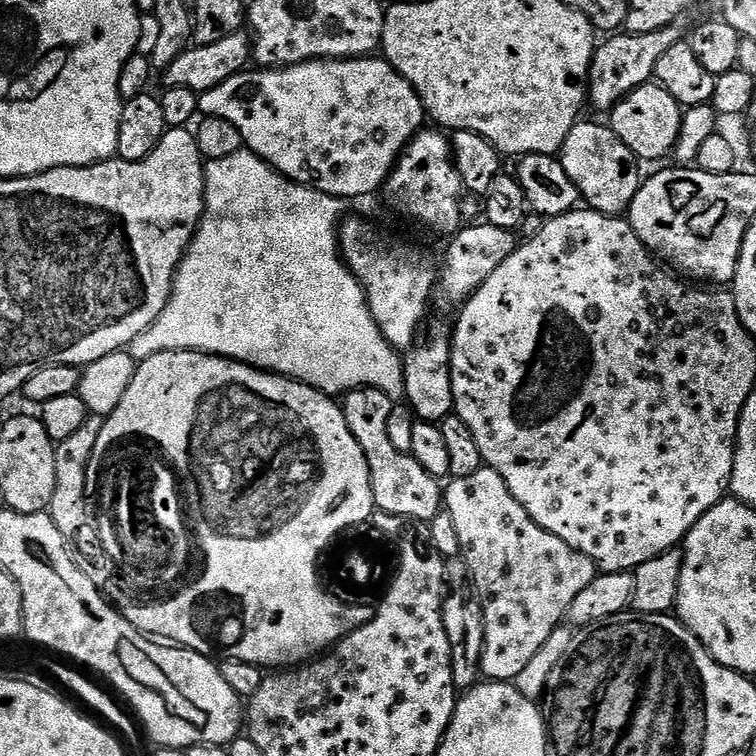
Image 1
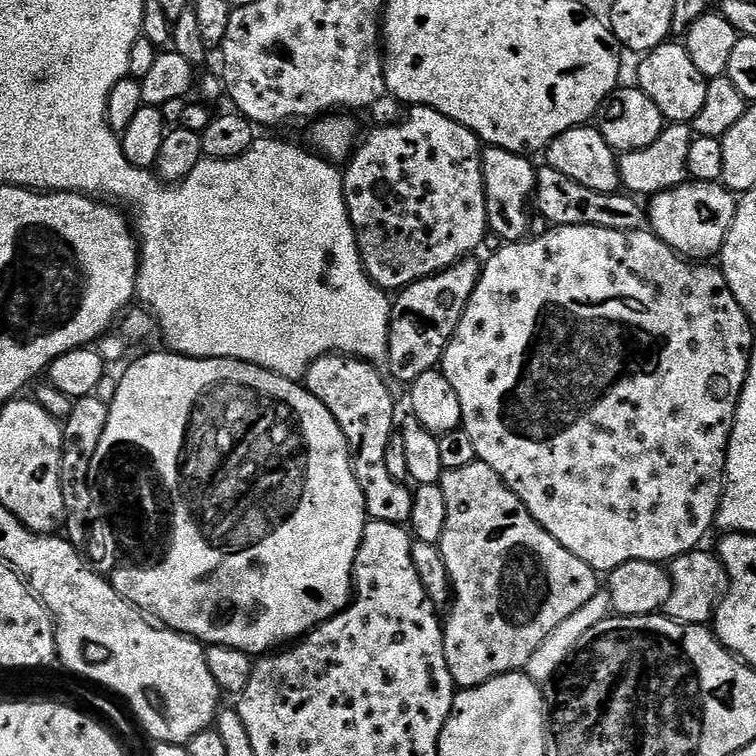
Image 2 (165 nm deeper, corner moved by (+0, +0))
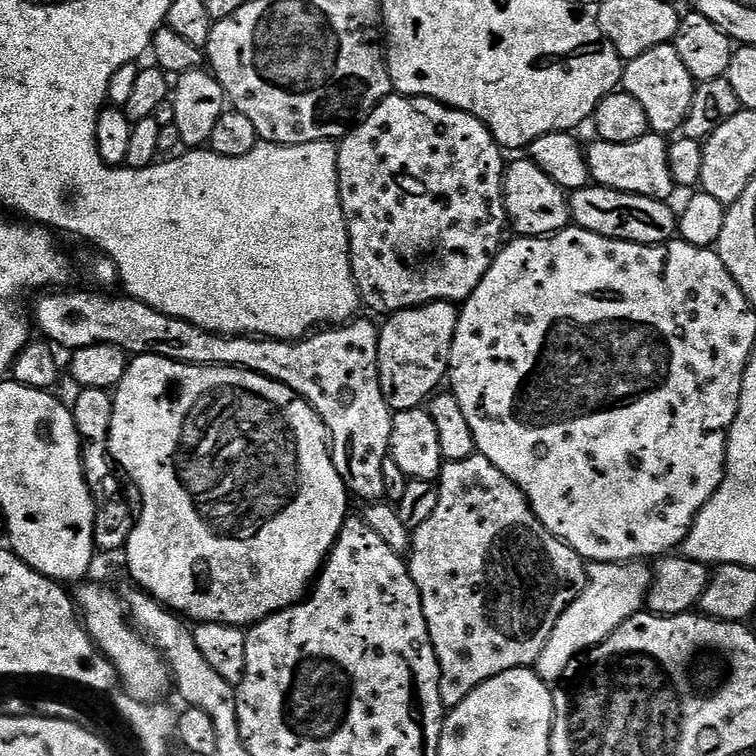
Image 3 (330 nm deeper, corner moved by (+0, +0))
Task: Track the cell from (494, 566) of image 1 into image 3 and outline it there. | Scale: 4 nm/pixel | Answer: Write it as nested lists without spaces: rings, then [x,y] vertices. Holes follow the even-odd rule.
[[[477,454],[462,462],[445,463],[440,470],[438,487],[440,490],[438,510],[434,510],[433,517],[412,532],[412,547],[407,553],[406,563],[408,573],[414,578],[414,586],[418,586],[430,642],[434,646],[436,657],[440,663],[442,702],[445,709],[451,710],[457,708],[475,688],[482,686],[482,682],[486,682],[506,670],[535,665],[536,659],[540,657],[550,638],[550,634],[554,634],[554,626],[558,622],[558,618],[562,618],[562,614],[580,596],[581,590],[586,586],[588,569],[585,561],[581,560],[580,555],[569,544],[563,544],[557,536],[550,534],[550,530],[546,530],[546,526],[542,526],[542,522],[538,522],[534,510],[528,504],[527,498],[524,497],[524,491],[514,482],[510,482],[510,478],[506,478],[506,474],[502,474],[502,470],[498,470],[484,456]]]

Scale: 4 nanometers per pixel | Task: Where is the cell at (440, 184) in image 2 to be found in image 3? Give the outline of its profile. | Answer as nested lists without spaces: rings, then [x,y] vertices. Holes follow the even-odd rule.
[[[389,94],[389,95],[388,95],[388,96],[387,96],[387,97],[386,97],[386,99],[385,99],[385,100],[384,100],[384,101],[383,101],[383,102],[382,102],[382,103],[380,103],[380,104],[379,104],[379,106],[377,106],[377,107],[376,107],[376,108],[375,108],[375,110],[374,110],[374,111],[372,111],[372,113],[371,113],[371,114],[369,114],[369,116],[368,116],[368,117],[367,117],[367,118],[365,118],[365,120],[363,120],[363,122],[361,122],[361,124],[360,124],[360,125],[359,125],[359,126],[358,126],[358,127],[356,127],[356,129],[355,129],[355,130],[353,130],[353,132],[351,132],[351,134],[350,134],[350,135],[349,135],[349,136],[346,136],[346,137],[344,137],[344,139],[343,139],[343,140],[341,140],[341,141],[339,141],[339,144],[338,144],[338,151],[337,151],[337,153],[336,153],[336,157],[337,157],[337,158],[338,158],[338,186],[339,186],[339,187],[340,187],[340,201],[341,201],[341,202],[342,202],[342,210],[343,210],[343,211],[344,211],[344,217],[345,217],[345,218],[346,218],[346,222],[347,222],[347,223],[348,223],[348,245],[349,245],[349,246],[350,246],[350,250],[351,250],[351,251],[352,251],[352,273],[353,273],[353,274],[354,274],[354,278],[355,278],[355,279],[356,279],[356,285],[357,285],[357,286],[358,286],[358,290],[359,290],[359,291],[360,291],[360,298],[361,298],[361,301],[362,301],[362,304],[363,304],[363,307],[364,307],[364,308],[365,308],[365,309],[367,309],[367,308],[373,308],[373,310],[374,310],[374,311],[376,311],[376,312],[384,312],[384,313],[383,313],[383,314],[391,314],[391,313],[393,313],[393,312],[401,312],[401,311],[402,311],[402,310],[406,310],[406,309],[407,309],[407,308],[417,308],[417,306],[419,306],[419,304],[433,304],[433,303],[434,303],[434,301],[435,301],[435,300],[447,300],[447,301],[449,301],[449,302],[463,302],[463,301],[465,301],[465,300],[467,300],[467,299],[468,299],[468,296],[469,296],[469,295],[470,295],[470,294],[471,294],[471,292],[473,292],[473,291],[474,291],[474,289],[475,289],[475,288],[476,288],[476,287],[477,287],[477,286],[478,286],[478,282],[482,282],[482,278],[483,278],[483,277],[484,277],[484,275],[485,275],[485,274],[486,274],[486,270],[490,270],[490,266],[491,266],[491,265],[492,265],[492,263],[493,263],[493,262],[494,262],[494,258],[495,258],[495,257],[496,257],[496,253],[497,253],[497,252],[499,252],[499,251],[500,251],[500,249],[501,249],[501,247],[502,247],[502,241],[503,241],[503,240],[504,240],[504,239],[505,239],[505,237],[504,237],[504,238],[503,238],[503,236],[504,236],[504,228],[505,228],[505,232],[506,232],[506,225],[507,225],[507,224],[508,224],[508,215],[507,215],[507,214],[506,214],[506,206],[505,206],[505,205],[504,205],[504,170],[505,170],[505,167],[506,167],[506,159],[505,159],[505,160],[504,160],[504,156],[503,156],[503,155],[504,155],[504,156],[505,156],[505,153],[504,153],[504,152],[503,152],[503,151],[502,151],[502,149],[501,149],[501,146],[500,146],[500,144],[499,144],[499,143],[498,143],[498,141],[497,141],[497,140],[495,140],[495,139],[494,139],[494,137],[493,137],[493,136],[492,136],[492,135],[491,135],[491,134],[490,134],[490,130],[489,130],[489,129],[488,129],[488,128],[487,128],[487,127],[486,127],[486,126],[485,126],[485,124],[484,124],[484,123],[482,123],[482,121],[481,121],[481,120],[479,120],[479,119],[478,119],[478,118],[474,118],[474,117],[473,117],[473,116],[471,116],[471,115],[470,115],[470,114],[466,114],[466,113],[465,113],[465,112],[459,112],[459,110],[457,110],[457,108],[448,108],[448,107],[447,107],[447,106],[446,106],[446,105],[445,105],[445,104],[439,104],[439,102],[437,102],[437,101],[436,101],[436,100],[431,100],[431,99],[430,99],[430,98],[426,98],[426,97],[425,97],[425,96],[402,96],[402,95],[399,95],[399,94]]]

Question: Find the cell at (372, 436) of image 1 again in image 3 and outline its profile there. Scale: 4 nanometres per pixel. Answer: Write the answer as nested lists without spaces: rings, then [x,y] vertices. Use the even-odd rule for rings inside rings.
[[[48,290],[39,297],[40,300],[36,304],[36,320],[34,316],[34,324],[40,327],[40,332],[45,341],[51,342],[57,349],[68,348],[67,350],[75,350],[82,346],[98,346],[99,344],[109,344],[110,346],[118,346],[122,351],[132,356],[161,356],[162,358],[170,358],[174,362],[182,362],[183,364],[201,364],[207,368],[213,366],[223,366],[226,368],[245,368],[248,372],[257,372],[263,376],[268,376],[272,380],[282,382],[290,390],[294,390],[299,396],[303,396],[311,408],[322,418],[322,422],[328,427],[328,438],[332,449],[332,461],[334,462],[334,470],[338,470],[338,474],[342,478],[342,482],[348,487],[349,493],[353,497],[356,496],[360,500],[364,500],[365,505],[379,504],[386,497],[386,474],[384,473],[384,463],[390,458],[390,430],[392,429],[393,411],[388,407],[386,398],[382,394],[382,386],[380,385],[380,371],[378,370],[378,342],[380,341],[380,329],[374,323],[368,320],[353,319],[351,322],[343,326],[332,326],[327,330],[317,331],[315,334],[309,334],[302,340],[269,340],[267,338],[257,338],[255,336],[217,336],[213,333],[202,330],[198,326],[194,326],[185,320],[179,320],[173,316],[162,314],[158,310],[154,310],[150,306],[146,306],[141,300],[133,300],[127,294],[120,294],[115,300],[112,296],[103,296],[103,291],[98,292],[64,292],[68,290]]]

